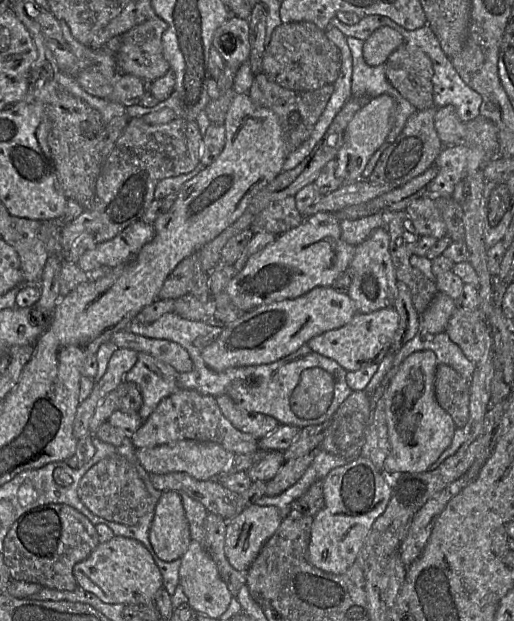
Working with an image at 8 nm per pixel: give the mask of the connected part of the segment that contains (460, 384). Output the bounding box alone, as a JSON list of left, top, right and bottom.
[435,365,471,428]

